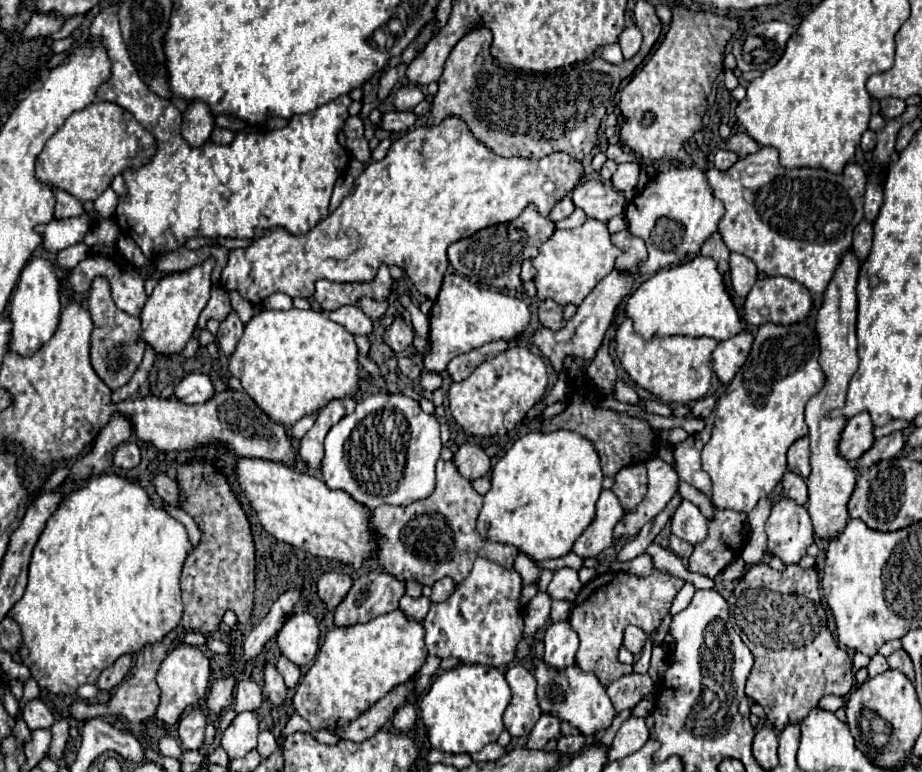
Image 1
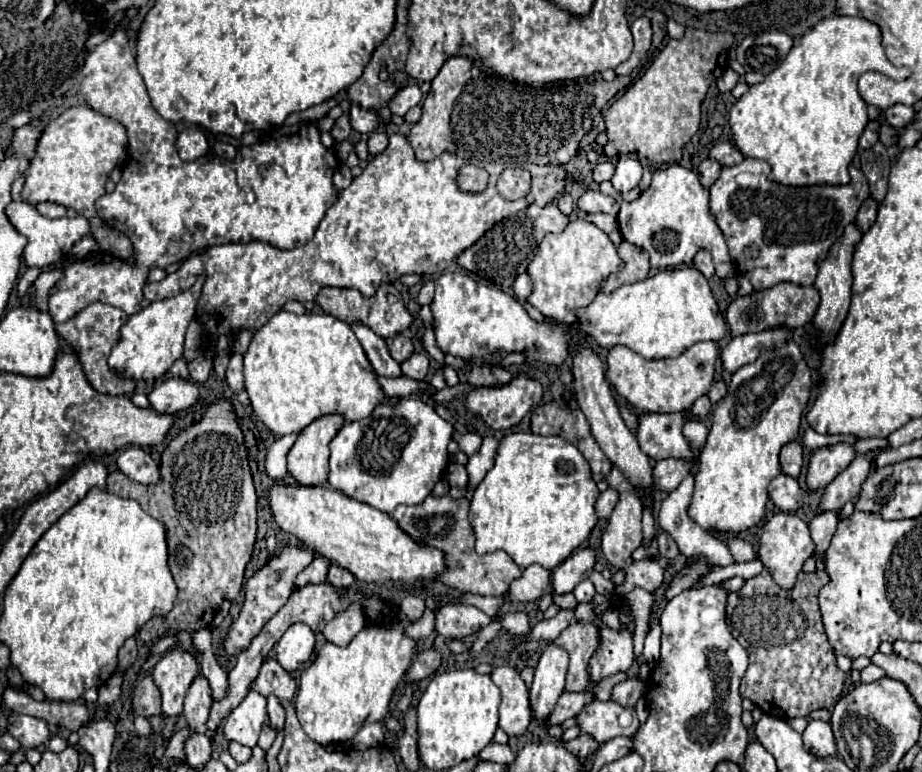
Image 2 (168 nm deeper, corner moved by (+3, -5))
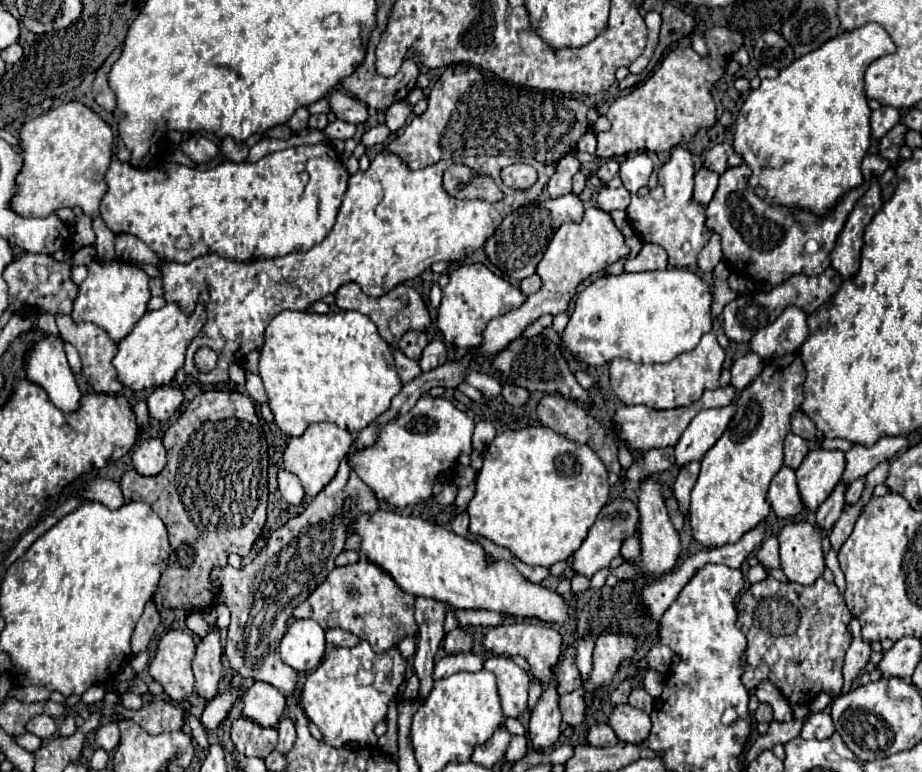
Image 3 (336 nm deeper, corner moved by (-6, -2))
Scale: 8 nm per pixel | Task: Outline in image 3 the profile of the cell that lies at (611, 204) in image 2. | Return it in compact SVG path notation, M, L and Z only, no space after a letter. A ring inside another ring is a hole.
M620 186L620 188L602 188L598 192L598 208L602 208L604 212L612 212L612 210L626 210L630 204L630 192Z

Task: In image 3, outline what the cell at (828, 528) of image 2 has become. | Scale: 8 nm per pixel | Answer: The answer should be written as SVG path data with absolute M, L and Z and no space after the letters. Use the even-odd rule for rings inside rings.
M864 478L854 480L854 482L848 486L848 490L846 490L846 504L858 502L860 496L862 496L862 490L864 490Z

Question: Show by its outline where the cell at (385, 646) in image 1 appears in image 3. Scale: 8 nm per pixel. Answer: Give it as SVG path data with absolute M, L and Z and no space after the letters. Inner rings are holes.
M364 640L354 648L334 648L306 678L304 712L318 726L328 746L340 748L348 742L376 746L374 726L386 718L388 702L394 698L404 672L406 660L396 648L376 654Z

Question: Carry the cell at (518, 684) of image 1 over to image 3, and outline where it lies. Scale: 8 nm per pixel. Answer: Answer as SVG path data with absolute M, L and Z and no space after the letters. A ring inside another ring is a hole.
M490 656L484 662L484 670L496 676L498 696L504 714L510 718L518 718L528 708L526 700L530 676L506 656Z

